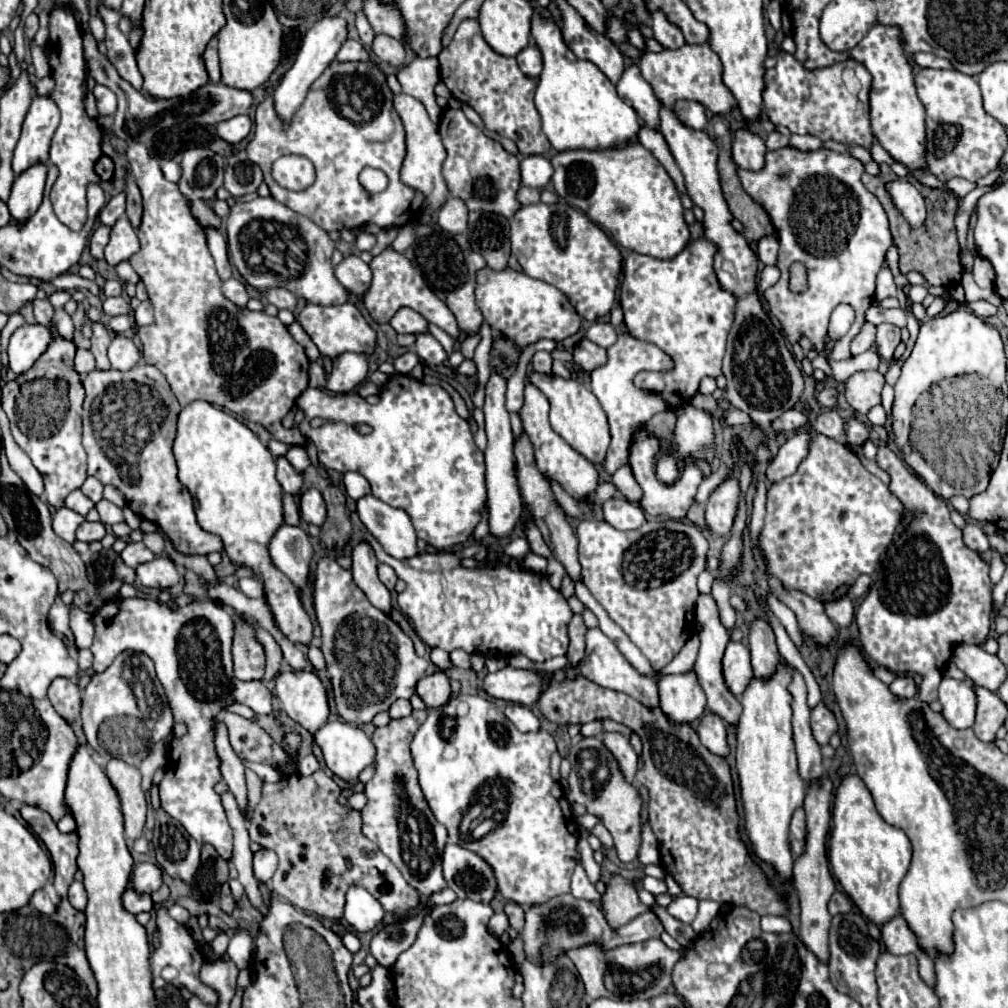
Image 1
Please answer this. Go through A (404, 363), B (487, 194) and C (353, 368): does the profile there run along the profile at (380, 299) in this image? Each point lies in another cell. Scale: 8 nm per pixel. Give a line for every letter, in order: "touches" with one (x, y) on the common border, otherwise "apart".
A: apart
B: apart
C: apart

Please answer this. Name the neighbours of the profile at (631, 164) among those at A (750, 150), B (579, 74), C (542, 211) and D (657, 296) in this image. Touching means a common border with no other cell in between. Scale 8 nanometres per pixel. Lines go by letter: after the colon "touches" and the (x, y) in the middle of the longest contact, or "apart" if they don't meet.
A: apart
B: touches (596, 149)
C: touches (592, 221)
D: touches (657, 258)

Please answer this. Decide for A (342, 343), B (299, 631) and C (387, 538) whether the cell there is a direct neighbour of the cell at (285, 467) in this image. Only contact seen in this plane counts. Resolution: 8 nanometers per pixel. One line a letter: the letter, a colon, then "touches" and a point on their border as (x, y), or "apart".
A: apart
B: touches (276, 477)
C: apart

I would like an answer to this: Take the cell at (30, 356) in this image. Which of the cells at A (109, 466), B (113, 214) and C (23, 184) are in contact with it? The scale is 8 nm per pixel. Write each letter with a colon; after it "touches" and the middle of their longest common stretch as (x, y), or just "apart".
A: apart
B: apart
C: apart

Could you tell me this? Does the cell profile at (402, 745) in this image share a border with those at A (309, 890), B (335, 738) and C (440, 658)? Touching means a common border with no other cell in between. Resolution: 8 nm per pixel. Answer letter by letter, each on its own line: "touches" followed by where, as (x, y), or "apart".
A: touches (386, 855)
B: touches (375, 749)
C: apart

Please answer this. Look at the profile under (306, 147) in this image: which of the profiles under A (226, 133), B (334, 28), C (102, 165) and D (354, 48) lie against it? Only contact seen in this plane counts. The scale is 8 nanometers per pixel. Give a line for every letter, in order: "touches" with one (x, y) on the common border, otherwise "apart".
A: touches (250, 134)
B: touches (301, 102)
C: apart
D: touches (353, 60)

